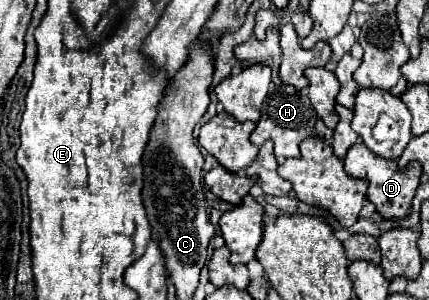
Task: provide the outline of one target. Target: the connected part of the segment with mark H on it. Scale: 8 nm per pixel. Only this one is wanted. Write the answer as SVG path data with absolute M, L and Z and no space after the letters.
M277 86L267 100L263 102L261 108L261 120L257 122L255 130L251 132L251 142L255 146L261 146L265 140L273 140L275 144L275 156L279 162L299 156L299 144L301 140L305 140L307 136L315 134L315 122L317 122L317 114L307 98L307 94L299 92L293 86Z

